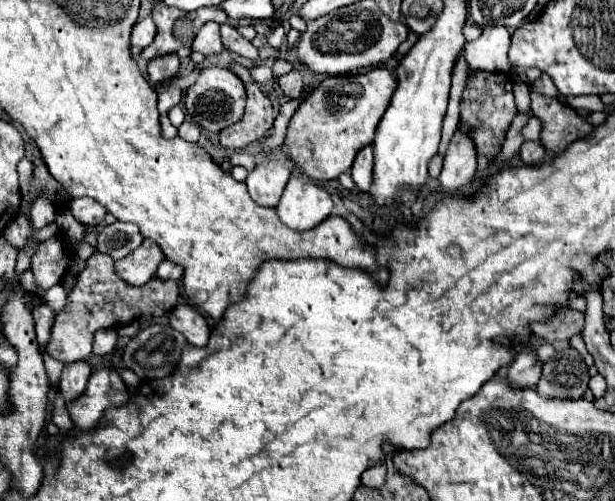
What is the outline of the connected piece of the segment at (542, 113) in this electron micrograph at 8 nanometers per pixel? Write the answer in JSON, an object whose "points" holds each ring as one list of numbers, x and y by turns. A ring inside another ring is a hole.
{"points":[[527,81,531,95,531,111,543,121,541,143,549,151,549,155,557,157,569,143,591,133,593,125,589,125,575,109,561,103,559,99,539,95,531,89,533,81]]}

